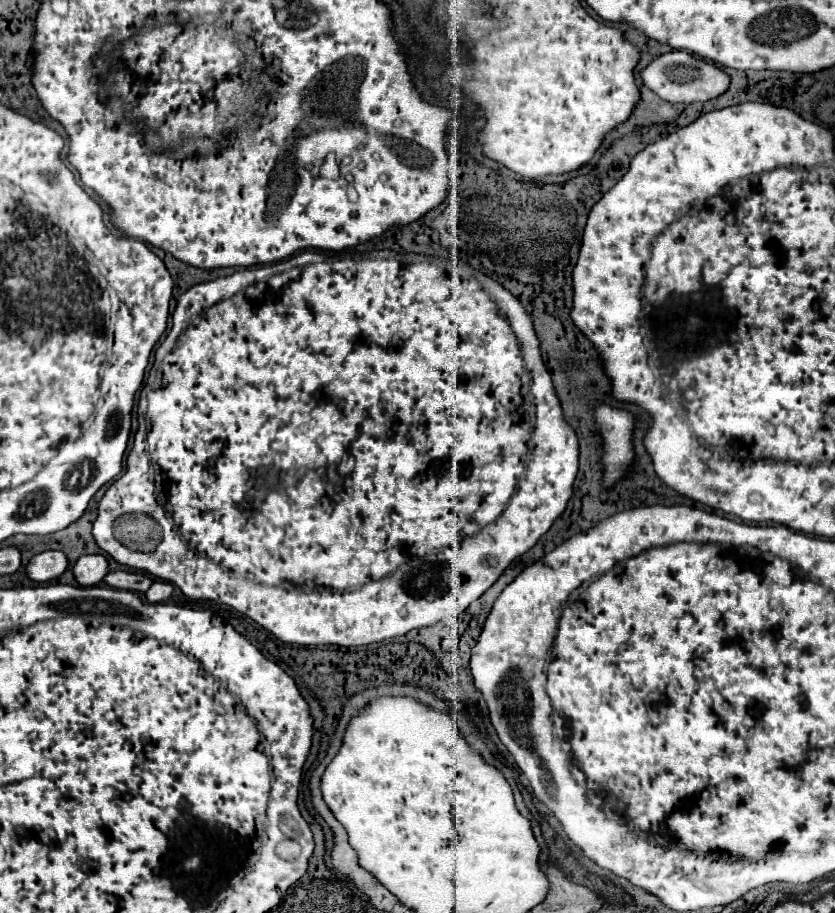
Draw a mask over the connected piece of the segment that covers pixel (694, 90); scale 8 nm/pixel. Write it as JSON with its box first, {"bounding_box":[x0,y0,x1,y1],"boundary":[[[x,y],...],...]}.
{"bounding_box":[642,50,730,104],"boundary":[[[672,50],[660,58],[656,58],[644,72],[642,72],[642,80],[644,84],[654,90],[662,100],[666,102],[684,102],[684,104],[692,104],[692,102],[708,102],[712,98],[718,98],[720,94],[724,94],[730,86],[730,76],[720,70],[718,66],[692,56],[684,50]]]}

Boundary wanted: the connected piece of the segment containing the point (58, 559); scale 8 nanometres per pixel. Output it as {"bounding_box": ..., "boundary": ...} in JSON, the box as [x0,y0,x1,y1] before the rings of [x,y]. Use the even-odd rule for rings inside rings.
{"bounding_box":[26,550,68,582],"boundary":[[[48,550],[48,552],[36,554],[30,560],[30,564],[26,568],[26,574],[34,582],[48,582],[48,580],[58,578],[66,568],[68,568],[66,554],[58,552],[58,550]]]}

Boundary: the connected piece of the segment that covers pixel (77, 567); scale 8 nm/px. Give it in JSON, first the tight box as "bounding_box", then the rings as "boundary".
{"bounding_box":[74,554,110,586],"boundary":[[[88,554],[80,556],[74,564],[74,576],[80,586],[96,586],[104,580],[104,576],[110,572],[108,560],[102,554]]]}

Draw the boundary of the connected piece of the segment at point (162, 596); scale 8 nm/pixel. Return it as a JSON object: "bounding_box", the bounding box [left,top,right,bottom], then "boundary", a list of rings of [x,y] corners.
{"bounding_box":[146,580,174,602],"boundary":[[[154,580],[154,584],[148,588],[146,592],[146,600],[148,602],[164,602],[172,596],[174,586],[170,582],[162,582],[162,580]]]}

